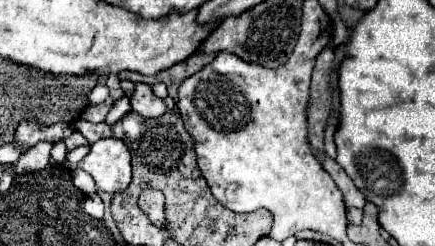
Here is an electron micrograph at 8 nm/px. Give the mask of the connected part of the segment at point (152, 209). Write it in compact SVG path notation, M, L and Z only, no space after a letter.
M145 189L143 195L139 197L139 205L143 211L147 211L147 215L159 225L165 215L163 215L163 193L161 191L153 191L153 189Z

